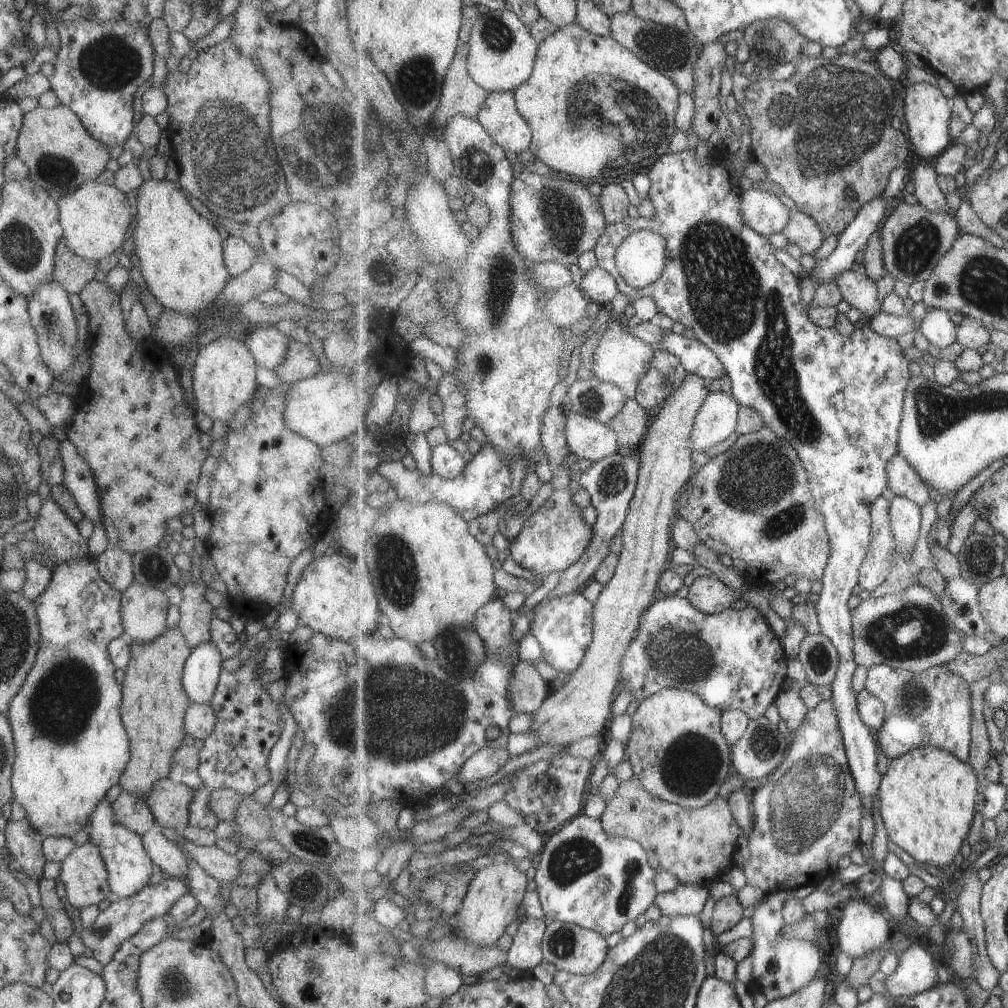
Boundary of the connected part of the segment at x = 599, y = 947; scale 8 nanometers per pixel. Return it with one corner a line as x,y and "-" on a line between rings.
553,921
547,925
542,946
543,963
554,964
558,970
574,975
593,974
606,961
610,949
605,936
599,931
563,921

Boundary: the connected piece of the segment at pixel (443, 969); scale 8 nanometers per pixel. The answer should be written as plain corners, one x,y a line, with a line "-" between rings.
445,963
426,968
426,991
432,997
445,1000
463,986
461,973

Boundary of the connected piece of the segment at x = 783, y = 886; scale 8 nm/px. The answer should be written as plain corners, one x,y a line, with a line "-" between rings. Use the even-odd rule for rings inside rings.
824,700
817,708
810,710
803,718
803,724
791,737
785,760
752,798
755,824
749,838
751,860
744,874
748,886
759,888
764,896
781,891
794,891
809,884
819,886
825,878
833,877
837,873
837,862
861,844
861,798
857,794
833,700

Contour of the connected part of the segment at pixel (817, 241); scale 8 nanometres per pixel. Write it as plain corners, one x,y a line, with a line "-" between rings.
793,208
791,220
782,233
788,242
795,244
805,254
813,255
825,242
825,234
819,223
808,214

